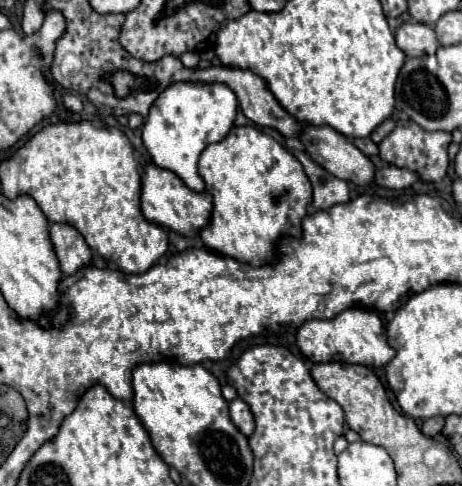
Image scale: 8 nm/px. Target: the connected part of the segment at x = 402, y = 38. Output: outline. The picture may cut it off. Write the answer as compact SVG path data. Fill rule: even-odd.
M407 21L403 23L395 33L399 49L407 57L423 57L423 55L435 55L439 41L435 37L435 31L431 25L419 23L419 21Z

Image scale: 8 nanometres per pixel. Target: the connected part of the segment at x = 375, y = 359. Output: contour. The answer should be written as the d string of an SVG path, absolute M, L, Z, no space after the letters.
M359 307L345 309L333 319L305 321L297 329L297 347L303 353L303 357L309 359L311 363L339 361L339 363L359 363L367 367L385 367L397 353L387 343L383 317L373 309L359 309Z

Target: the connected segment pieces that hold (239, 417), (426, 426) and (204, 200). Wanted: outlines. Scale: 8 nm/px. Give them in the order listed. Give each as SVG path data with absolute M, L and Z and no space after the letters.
M239 397L229 403L229 415L231 415L231 421L237 425L237 429L239 429L245 437L249 437L249 435L253 433L253 427L255 427L253 415L251 415L249 407L247 407Z
M429 417L429 419L423 421L421 431L423 431L423 435L427 435L427 437L435 437L435 435L441 431L443 423L445 423L443 417Z
M147 163L143 179L141 179L141 209L149 221L159 223L161 227L169 227L181 235L195 237L197 231L201 227L205 227L205 223L209 221L209 211L213 209L213 199L207 191L197 193L197 191L189 189L173 171L161 169L155 163Z

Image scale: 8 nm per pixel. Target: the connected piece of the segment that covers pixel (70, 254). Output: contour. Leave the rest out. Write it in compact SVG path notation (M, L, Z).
M51 223L49 237L63 275L73 275L79 267L85 267L91 261L93 253L75 227L67 223Z

